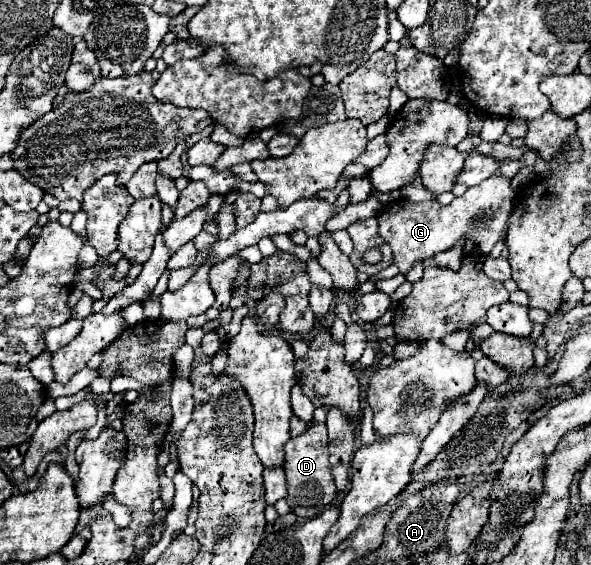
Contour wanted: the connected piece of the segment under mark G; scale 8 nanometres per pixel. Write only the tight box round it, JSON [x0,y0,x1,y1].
[378,174,516,274]

